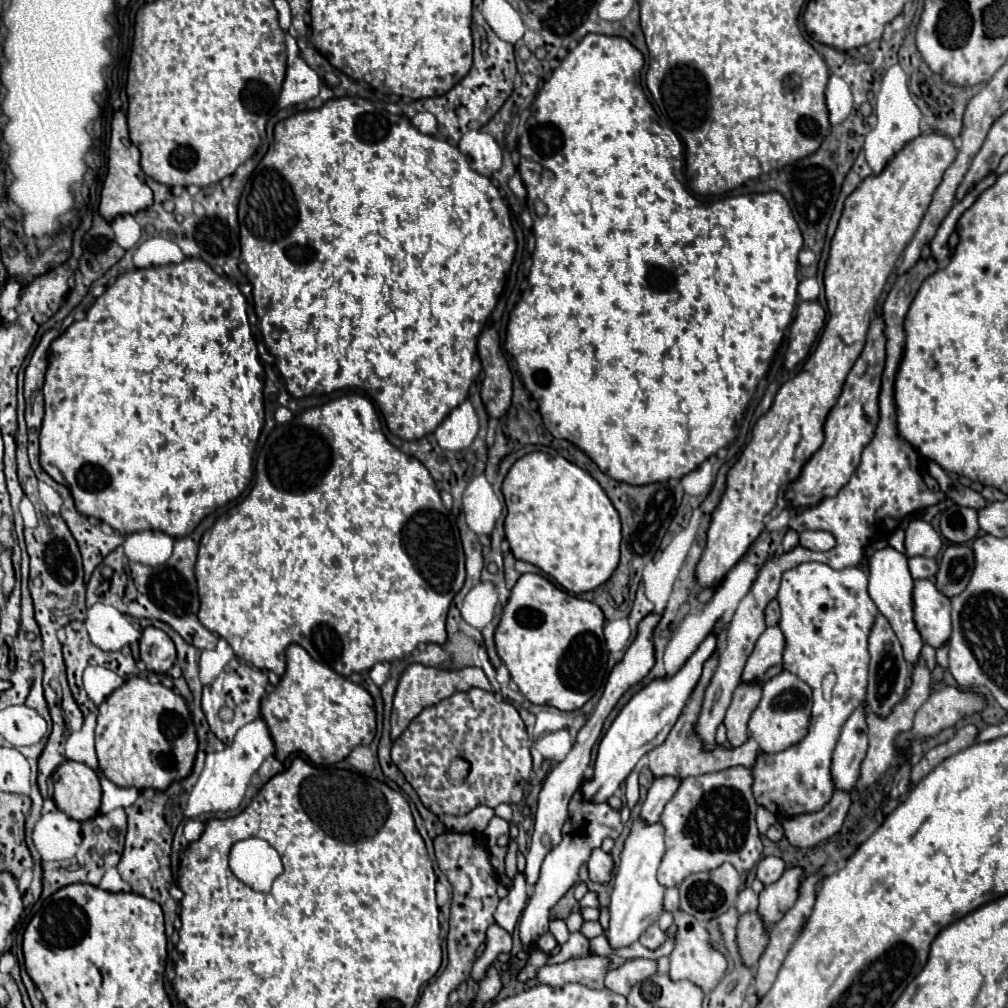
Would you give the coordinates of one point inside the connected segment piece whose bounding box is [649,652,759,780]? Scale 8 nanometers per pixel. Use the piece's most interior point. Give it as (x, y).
(680, 755)

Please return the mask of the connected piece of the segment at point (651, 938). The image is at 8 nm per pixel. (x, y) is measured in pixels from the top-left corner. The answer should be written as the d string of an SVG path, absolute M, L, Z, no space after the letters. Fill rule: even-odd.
M651 924L645 932L643 932L643 936L639 938L639 942L643 944L643 946L647 946L647 948L657 948L657 946L661 946L663 942L667 940L667 936L661 932L661 928L657 926L657 924Z

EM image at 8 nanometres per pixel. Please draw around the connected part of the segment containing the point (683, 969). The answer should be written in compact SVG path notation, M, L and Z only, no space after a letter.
M677 910L673 916L675 916L673 924L677 926L677 932L675 932L675 948L669 954L671 980L691 980L699 988L703 988L703 992L711 992L727 972L727 958L711 946L707 928L695 916L689 916L687 912L681 910Z

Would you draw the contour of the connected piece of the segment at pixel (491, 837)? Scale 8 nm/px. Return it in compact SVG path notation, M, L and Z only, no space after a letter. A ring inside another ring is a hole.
M495 816L495 818L489 822L489 826L485 828L487 846L495 846L497 838L499 838L501 834L509 834L509 822L503 820L503 818L499 818L499 816Z

